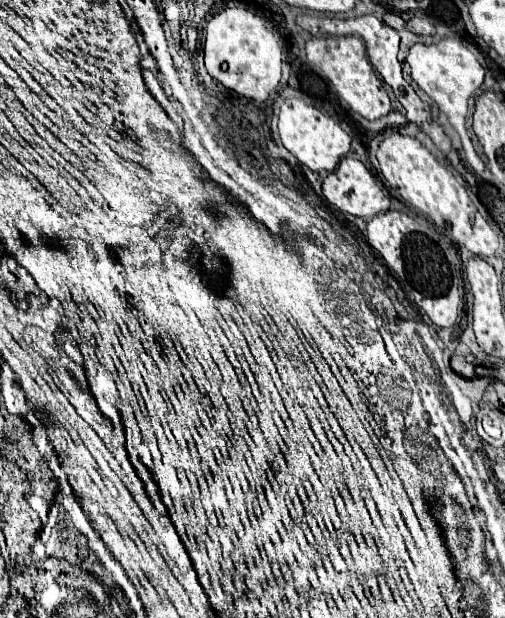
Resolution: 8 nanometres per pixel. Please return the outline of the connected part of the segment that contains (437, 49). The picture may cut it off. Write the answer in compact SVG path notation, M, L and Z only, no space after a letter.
M445 38L437 44L425 46L425 44L415 44L409 50L407 56L407 64L411 66L411 76L417 82L417 86L431 98L437 102L439 110L447 116L449 124L459 132L461 142L463 142L463 150L465 150L465 158L467 158L467 166L473 174L481 174L483 172L483 162L477 156L467 130L465 130L465 116L467 116L467 102L471 98L471 94L483 84L483 76L485 70L479 64L479 60L475 58L475 54L459 40L459 38Z

